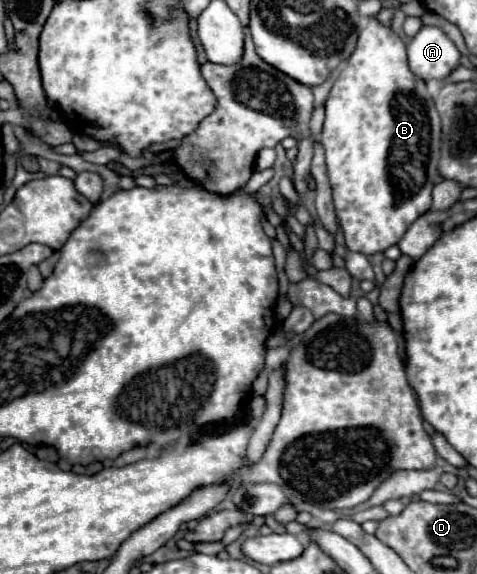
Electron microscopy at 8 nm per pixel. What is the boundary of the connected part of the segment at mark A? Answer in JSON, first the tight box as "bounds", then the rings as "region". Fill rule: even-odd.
{"bounds":[408,27,460,81],"region":[[[422,27],[408,45],[410,69],[424,81],[444,81],[458,61],[460,51],[440,27]]]}

